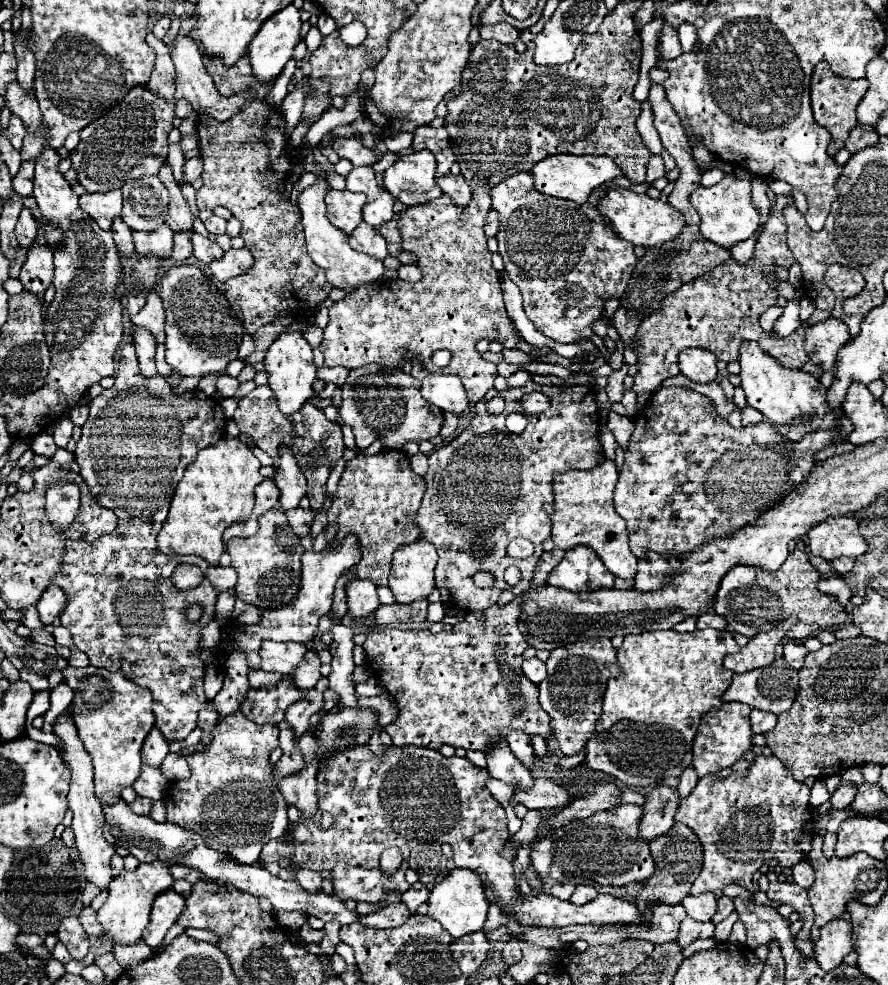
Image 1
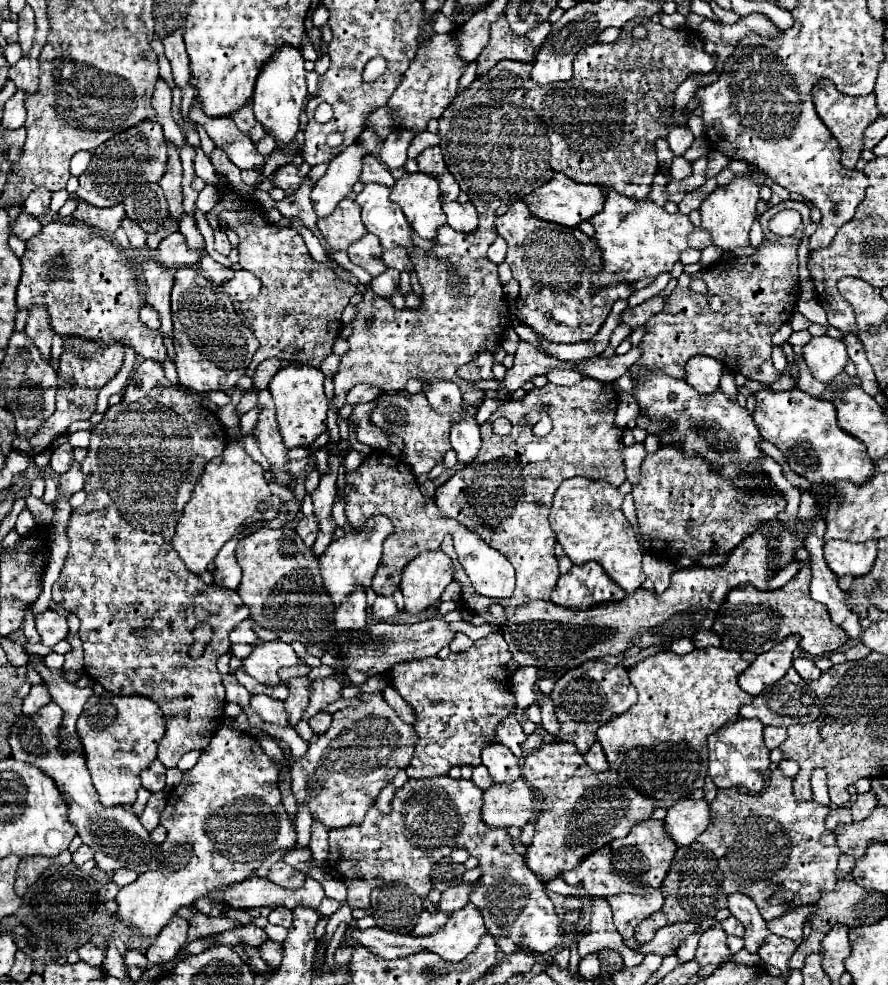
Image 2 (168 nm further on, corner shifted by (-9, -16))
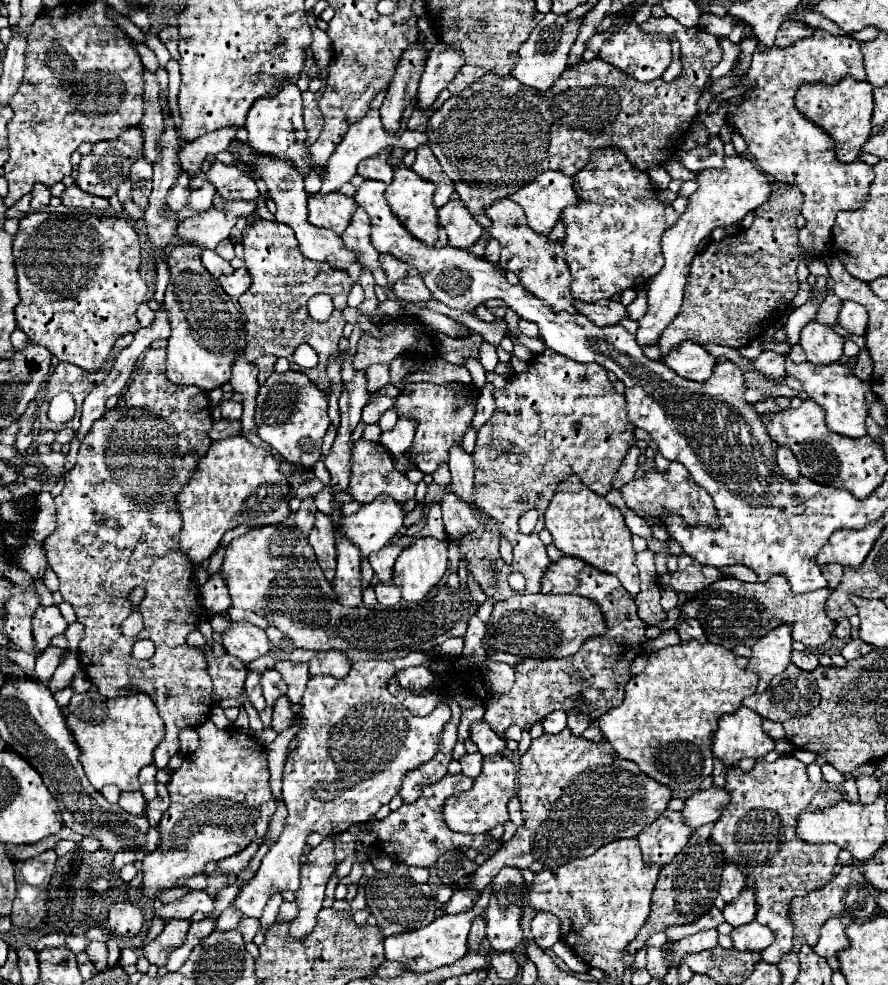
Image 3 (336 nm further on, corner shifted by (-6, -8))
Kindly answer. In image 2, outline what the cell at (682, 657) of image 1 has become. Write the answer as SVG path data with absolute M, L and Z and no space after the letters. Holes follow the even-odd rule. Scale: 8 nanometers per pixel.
M703 648L693 650L689 654L675 654L671 650L655 652L653 656L643 658L629 670L629 680L637 688L639 700L625 714L613 716L605 726L599 728L597 740L603 746L609 768L617 770L623 780L627 780L637 792L651 796L661 808L671 808L683 798L689 798L691 792L703 788L707 776L707 736L717 732L723 724L739 718L739 708L743 704L751 704L753 696L743 692L737 684L737 676L749 666L747 660L741 658L739 652L725 648ZM643 768L651 768L651 778L645 778Z

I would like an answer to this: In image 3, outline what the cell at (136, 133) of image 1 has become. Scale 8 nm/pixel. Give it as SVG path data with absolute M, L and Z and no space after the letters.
M128 128L120 138L116 138L116 142L112 140L104 140L92 146L92 152L88 156L82 156L82 162L78 166L78 178L76 184L92 194L92 196L112 196L118 190L118 184L122 180L126 180L130 164L142 156L142 130L140 128Z

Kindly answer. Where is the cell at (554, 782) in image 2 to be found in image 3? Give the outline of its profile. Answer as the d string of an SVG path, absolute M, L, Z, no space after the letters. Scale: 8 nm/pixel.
M564 728L560 734L542 734L540 738L532 740L530 750L520 758L518 800L522 806L524 824L518 826L510 842L502 843L498 852L472 874L472 888L478 892L482 892L504 866L542 872L548 868L558 868L574 858L590 856L612 840L638 836L644 826L652 824L668 808L672 790L656 784L656 780L650 776L644 776L630 760L616 756L614 748L606 740L590 742Z

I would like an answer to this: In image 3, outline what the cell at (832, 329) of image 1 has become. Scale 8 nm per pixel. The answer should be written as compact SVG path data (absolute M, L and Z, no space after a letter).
M810 322L800 332L800 346L812 364L832 364L842 356L844 340L830 326Z

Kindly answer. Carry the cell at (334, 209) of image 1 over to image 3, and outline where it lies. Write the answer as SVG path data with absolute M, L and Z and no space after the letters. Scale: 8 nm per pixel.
M332 192L328 196L312 194L308 198L308 222L318 228L330 228L338 234L342 234L352 218L352 212L356 210L356 202L350 196Z

